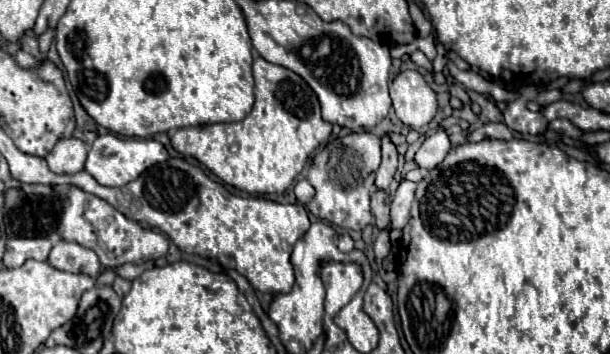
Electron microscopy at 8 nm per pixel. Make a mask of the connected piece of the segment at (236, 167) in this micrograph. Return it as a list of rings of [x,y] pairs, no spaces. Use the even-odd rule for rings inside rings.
[[[263,58],[253,62],[255,104],[245,120],[179,128],[171,146],[205,164],[217,178],[249,194],[281,194],[305,168],[309,154],[327,140],[331,124],[321,118],[321,108],[309,84],[289,68]]]

